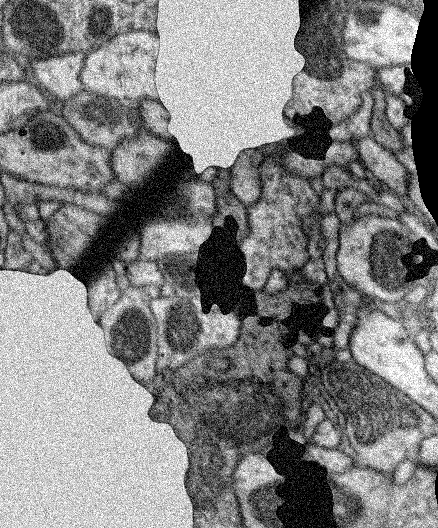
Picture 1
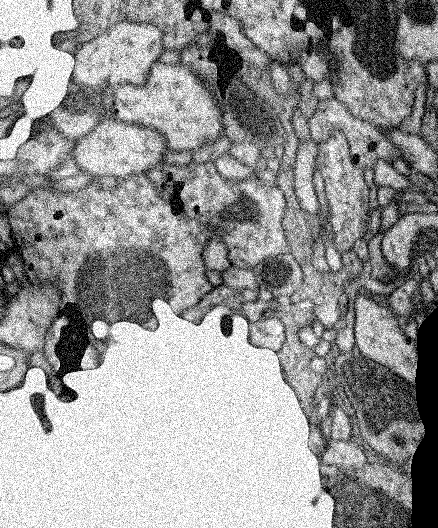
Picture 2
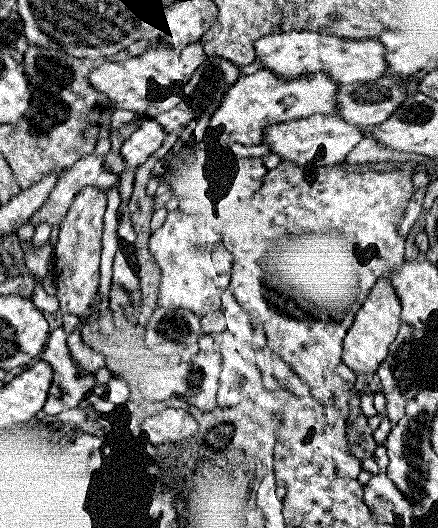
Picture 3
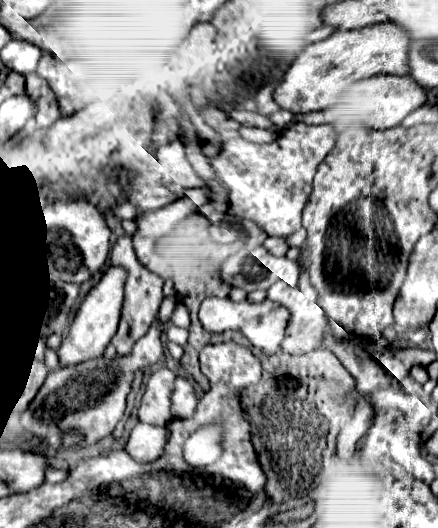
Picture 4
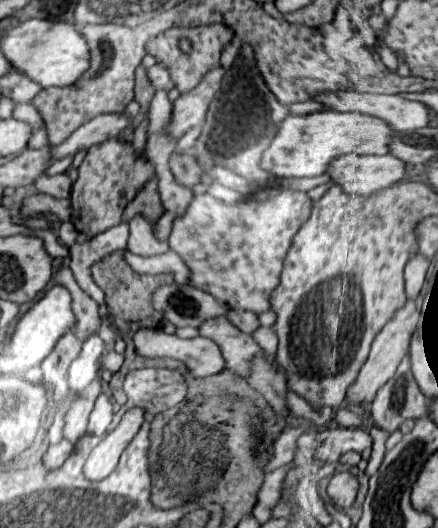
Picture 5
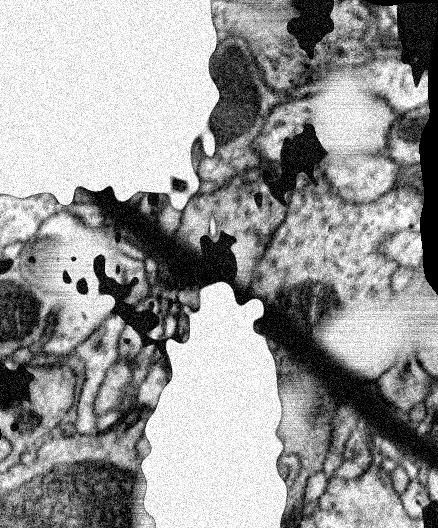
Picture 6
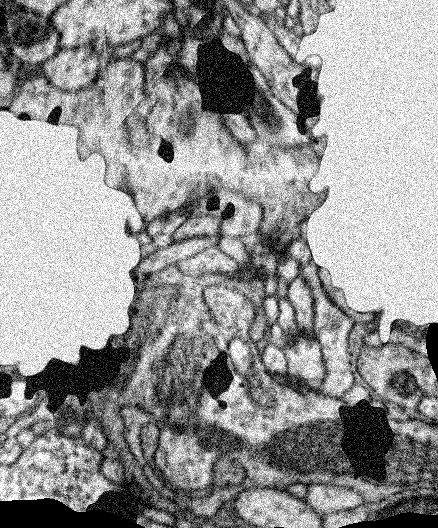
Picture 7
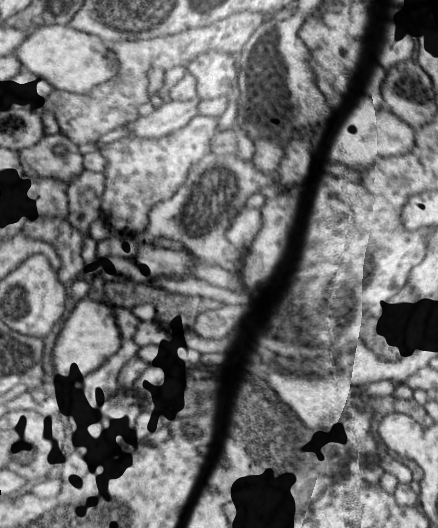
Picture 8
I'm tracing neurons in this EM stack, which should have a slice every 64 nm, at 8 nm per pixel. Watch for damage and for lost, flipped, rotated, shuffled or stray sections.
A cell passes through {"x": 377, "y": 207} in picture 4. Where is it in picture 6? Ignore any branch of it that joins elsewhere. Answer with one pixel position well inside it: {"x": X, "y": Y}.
{"x": 312, "y": 294}

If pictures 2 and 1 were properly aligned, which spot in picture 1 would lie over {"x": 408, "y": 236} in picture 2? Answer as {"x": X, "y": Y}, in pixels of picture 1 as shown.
{"x": 366, "y": 247}

